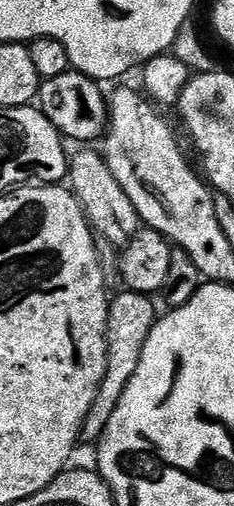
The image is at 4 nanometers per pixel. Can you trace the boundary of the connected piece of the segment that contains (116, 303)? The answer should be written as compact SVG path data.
M126 289L117 292L108 306L107 321L107 373L99 388L99 395L95 397L94 407L87 415L86 423L83 425L81 442L95 444L99 442L101 435L105 431L106 424L110 421L110 416L114 413L114 408L125 391L126 383L137 370L138 362L142 355L146 339L149 338L150 331L158 320L158 307L155 300L147 293L134 292Z

